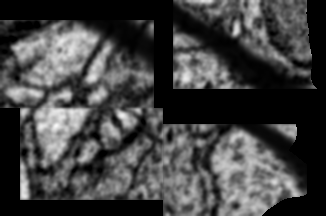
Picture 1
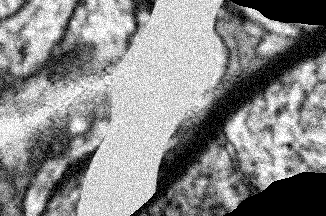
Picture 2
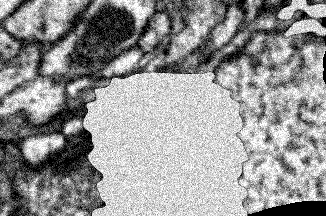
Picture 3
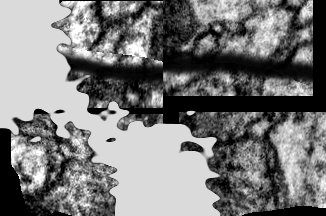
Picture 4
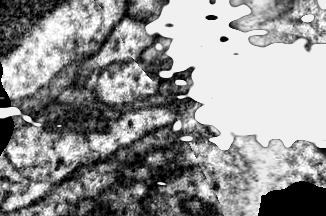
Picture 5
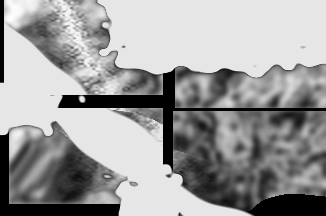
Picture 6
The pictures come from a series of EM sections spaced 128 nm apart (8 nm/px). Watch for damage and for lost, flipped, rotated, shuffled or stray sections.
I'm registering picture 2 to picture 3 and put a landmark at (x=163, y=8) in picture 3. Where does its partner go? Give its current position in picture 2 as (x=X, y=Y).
(x=219, y=34)

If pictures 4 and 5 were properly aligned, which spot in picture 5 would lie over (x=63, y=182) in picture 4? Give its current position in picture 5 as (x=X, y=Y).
(x=31, y=202)

